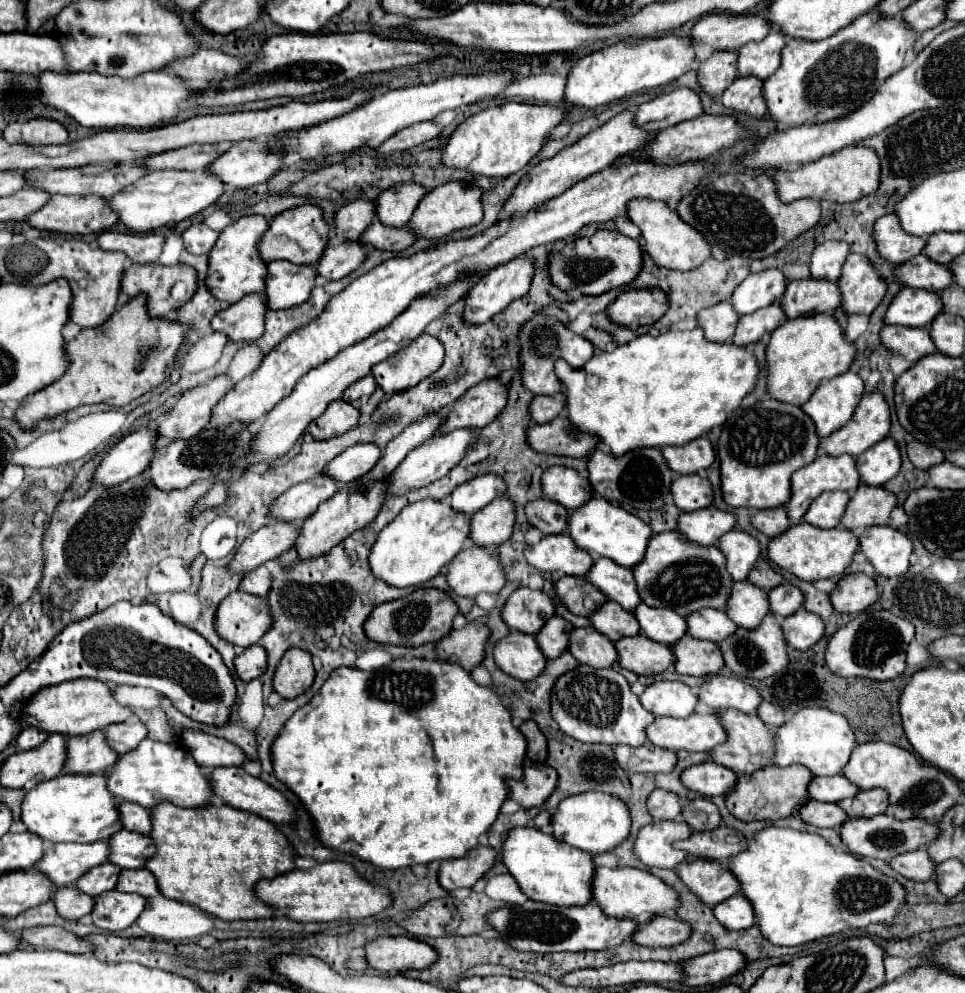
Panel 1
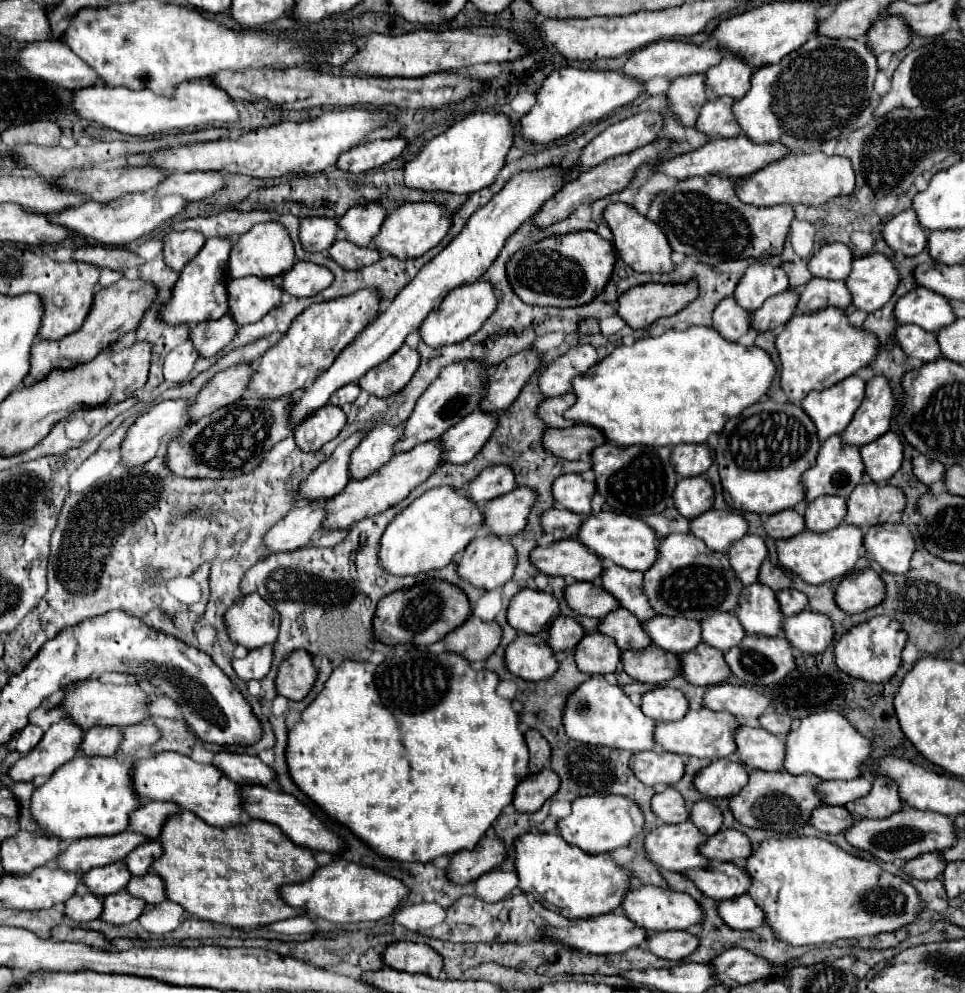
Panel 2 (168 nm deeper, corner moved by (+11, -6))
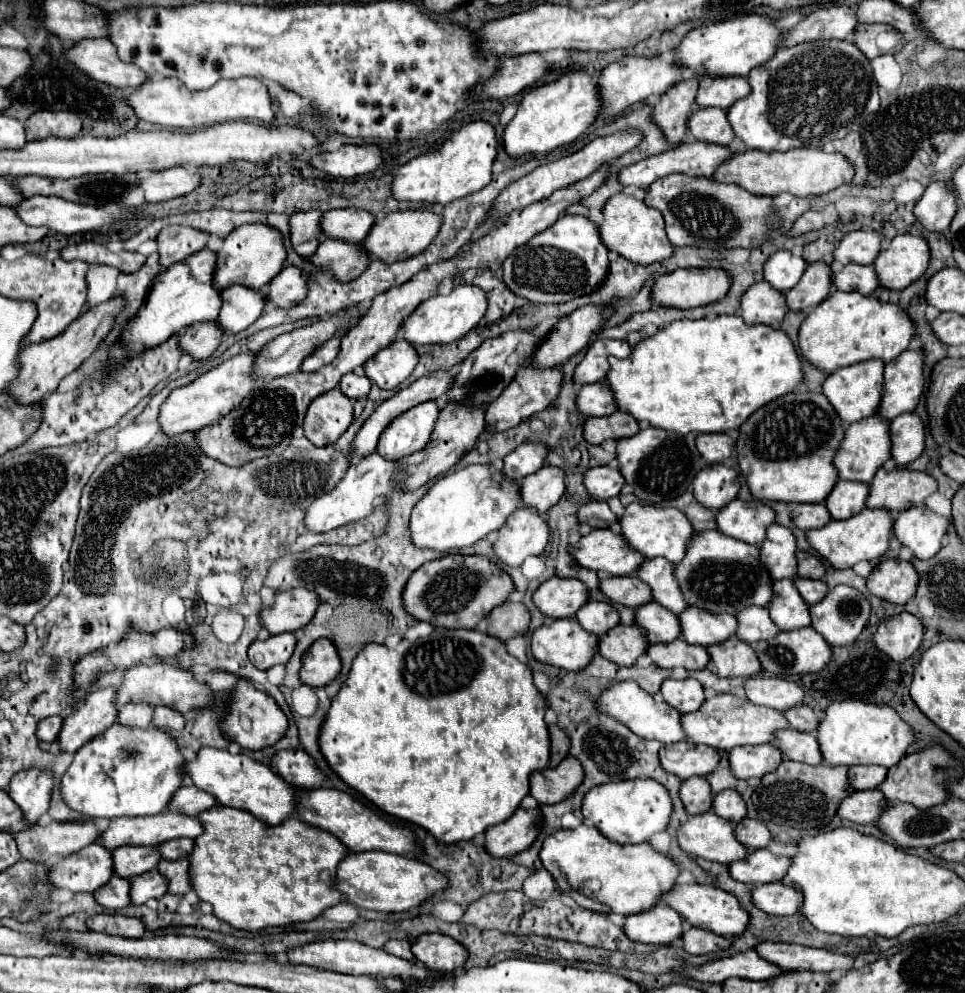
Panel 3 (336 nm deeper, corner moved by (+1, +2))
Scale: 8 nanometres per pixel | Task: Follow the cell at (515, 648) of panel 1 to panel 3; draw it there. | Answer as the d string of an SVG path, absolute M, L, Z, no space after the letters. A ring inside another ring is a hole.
M554 619L532 635L532 655L566 671L584 669L598 647L598 635L584 631L576 619Z

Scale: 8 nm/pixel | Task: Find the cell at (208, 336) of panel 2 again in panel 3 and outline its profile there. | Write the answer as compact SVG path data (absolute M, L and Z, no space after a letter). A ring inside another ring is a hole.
M194 323L180 333L178 345L182 345L182 353L202 361L216 351L222 337L224 331L216 323Z

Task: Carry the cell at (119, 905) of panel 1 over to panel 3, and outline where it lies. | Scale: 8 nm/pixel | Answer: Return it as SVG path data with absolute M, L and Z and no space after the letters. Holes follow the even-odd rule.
M156 869L142 873L138 877L132 877L130 885L132 885L132 889L130 889L132 905L144 905L146 899L150 899L150 897L160 899L168 893L166 891L166 879Z

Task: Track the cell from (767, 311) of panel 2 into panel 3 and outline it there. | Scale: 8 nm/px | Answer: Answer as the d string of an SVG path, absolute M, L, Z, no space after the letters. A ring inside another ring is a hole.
M810 263L800 283L786 293L788 307L792 311L812 311L834 289L834 271L828 263Z

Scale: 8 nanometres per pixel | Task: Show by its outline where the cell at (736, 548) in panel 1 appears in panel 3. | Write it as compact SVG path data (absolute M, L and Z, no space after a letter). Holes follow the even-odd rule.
M770 525L766 543L762 543L762 563L774 579L796 577L796 537L788 527Z

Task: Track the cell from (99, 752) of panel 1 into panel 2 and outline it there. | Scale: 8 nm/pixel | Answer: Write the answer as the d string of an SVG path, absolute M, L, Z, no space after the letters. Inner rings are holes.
M92 727L82 735L78 751L84 757L112 757L122 741L120 727Z

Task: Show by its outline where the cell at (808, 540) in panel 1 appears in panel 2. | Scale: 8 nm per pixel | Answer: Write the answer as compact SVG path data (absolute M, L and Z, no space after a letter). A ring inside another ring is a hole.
M840 523L836 529L830 529L826 533L802 531L794 535L792 539L776 541L780 565L792 571L796 577L800 577L808 585L820 585L820 583L826 583L826 581L832 581L836 577L844 577L846 573L850 573L858 561L860 549L862 549L862 531L846 523Z

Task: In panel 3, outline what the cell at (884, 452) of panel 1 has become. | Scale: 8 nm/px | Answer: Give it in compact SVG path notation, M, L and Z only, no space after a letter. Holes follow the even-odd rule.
M902 413L892 419L892 457L896 465L906 465L918 459L924 451L926 427L918 413Z

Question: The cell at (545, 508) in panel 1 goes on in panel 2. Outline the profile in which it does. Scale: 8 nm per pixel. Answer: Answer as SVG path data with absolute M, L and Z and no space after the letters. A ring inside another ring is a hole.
M548 509L540 515L542 531L552 535L556 541L574 537L580 529L580 523L582 523L582 517L566 509Z

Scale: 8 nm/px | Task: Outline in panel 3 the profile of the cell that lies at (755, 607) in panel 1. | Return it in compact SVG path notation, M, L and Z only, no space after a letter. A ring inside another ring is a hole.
M790 579L774 581L774 601L768 607L772 621L782 631L802 629L808 627L810 621L810 607L802 601L796 585Z

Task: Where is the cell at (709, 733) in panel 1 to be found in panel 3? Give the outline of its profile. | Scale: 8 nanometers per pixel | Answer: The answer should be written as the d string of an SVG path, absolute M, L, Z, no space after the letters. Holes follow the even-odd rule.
M722 693L712 699L706 699L698 711L682 715L682 727L686 731L688 741L704 743L704 745L716 747L718 751L730 751L732 747L738 747L738 745L770 743L774 741L776 731L788 729L790 723L786 721L784 713L778 709L760 707L750 703L746 697Z

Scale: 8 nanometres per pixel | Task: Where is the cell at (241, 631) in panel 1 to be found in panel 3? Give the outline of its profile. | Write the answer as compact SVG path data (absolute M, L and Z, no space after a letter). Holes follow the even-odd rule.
M296 587L280 591L276 595L276 603L270 609L264 609L260 619L272 635L284 631L294 633L312 621L314 609L318 609L318 595L306 587Z

